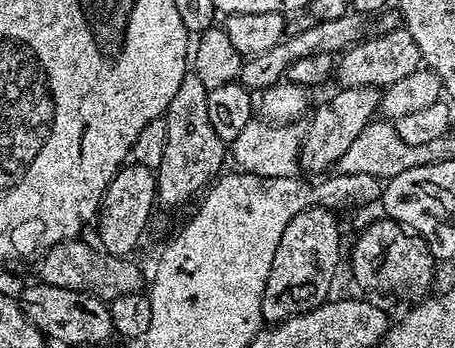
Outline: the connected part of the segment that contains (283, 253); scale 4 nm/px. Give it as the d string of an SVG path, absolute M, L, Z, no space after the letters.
M325 205L309 207L304 213L296 213L292 221L280 236L280 245L276 245L276 254L272 256L272 269L268 269L268 281L264 285L262 298L262 318L267 324L281 323L291 315L299 315L302 311L311 311L331 298L330 286L334 283L334 274L338 271L338 262L343 262L342 231L338 228L335 212Z

